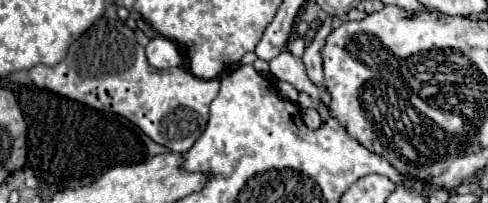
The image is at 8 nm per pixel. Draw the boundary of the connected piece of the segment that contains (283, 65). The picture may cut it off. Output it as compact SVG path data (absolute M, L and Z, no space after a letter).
M284 51L280 55L282 57L274 57L270 61L270 73L276 79L288 81L298 91L306 91L308 95L312 95L328 105L328 91L324 87L316 87L316 85L312 85L312 81L308 81L308 75L304 73L304 63L298 57L292 57L288 51Z

